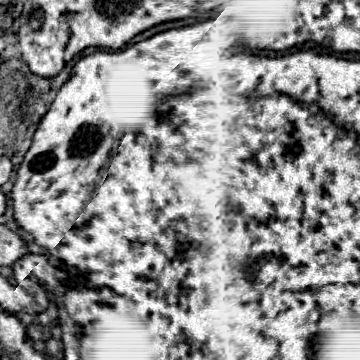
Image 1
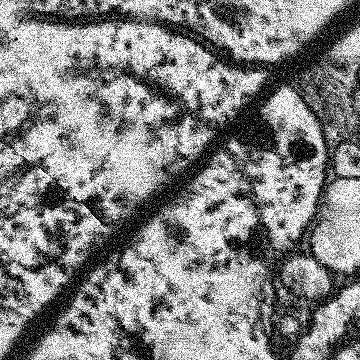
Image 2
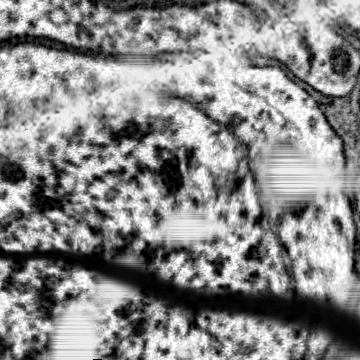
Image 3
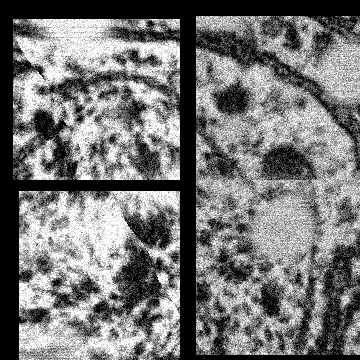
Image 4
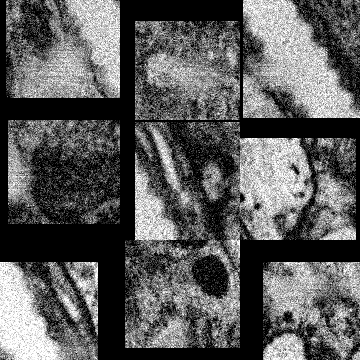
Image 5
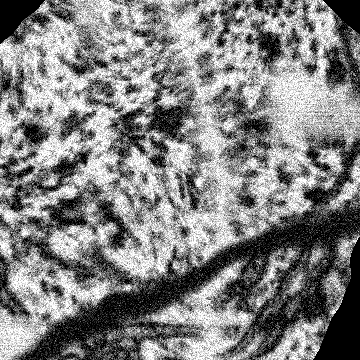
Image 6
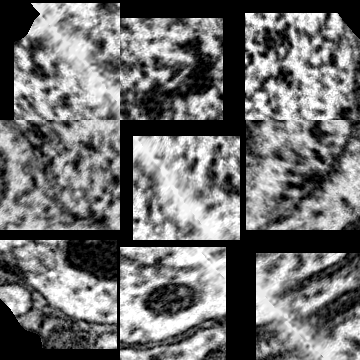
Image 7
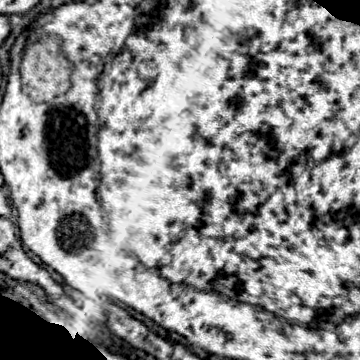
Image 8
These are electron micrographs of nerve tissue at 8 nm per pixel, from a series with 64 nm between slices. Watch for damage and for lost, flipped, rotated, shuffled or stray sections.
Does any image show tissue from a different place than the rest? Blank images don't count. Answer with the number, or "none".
5

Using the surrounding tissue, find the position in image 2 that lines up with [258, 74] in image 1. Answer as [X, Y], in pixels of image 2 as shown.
[96, 46]

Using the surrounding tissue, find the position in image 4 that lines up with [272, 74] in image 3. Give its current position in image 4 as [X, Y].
[260, 77]

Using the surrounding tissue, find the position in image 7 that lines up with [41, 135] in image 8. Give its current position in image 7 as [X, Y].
[81, 276]

